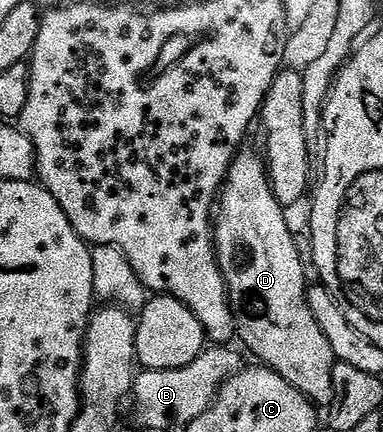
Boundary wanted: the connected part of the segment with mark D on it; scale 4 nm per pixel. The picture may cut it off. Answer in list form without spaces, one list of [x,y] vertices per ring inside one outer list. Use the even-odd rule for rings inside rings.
[[[239,152],[230,164],[230,169],[226,173],[226,182],[222,185],[220,200],[216,205],[216,216],[214,222],[214,250],[218,256],[218,266],[226,280],[226,291],[230,294],[230,306],[234,309],[234,319],[236,322],[236,333],[242,341],[258,356],[257,360],[261,364],[275,369],[284,379],[288,379],[288,383],[292,383],[292,387],[296,387],[303,395],[309,397],[315,406],[328,407],[332,401],[332,371],[336,364],[336,358],[332,347],[328,343],[328,339],[324,339],[324,331],[320,331],[320,323],[316,323],[316,319],[312,315],[312,311],[306,302],[306,291],[308,288],[308,280],[306,281],[307,266],[300,259],[300,251],[298,250],[298,242],[296,233],[290,230],[290,225],[286,222],[284,207],[276,199],[276,195],[270,186],[270,178],[266,172],[266,166],[263,158],[258,157],[254,153]]]

